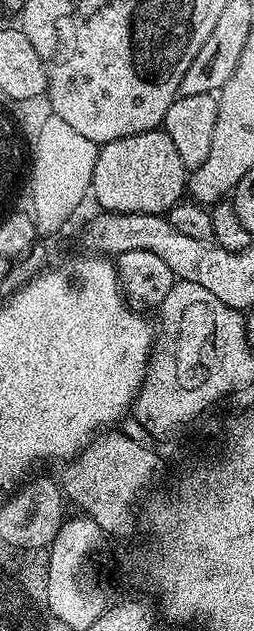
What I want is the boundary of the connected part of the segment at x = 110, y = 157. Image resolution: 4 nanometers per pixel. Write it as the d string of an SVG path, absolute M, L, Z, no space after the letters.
M160 128L150 133L136 133L123 139L108 141L100 146L95 163L91 197L102 206L106 213L160 213L168 214L169 210L182 200L187 189L187 170L175 151L175 143Z

